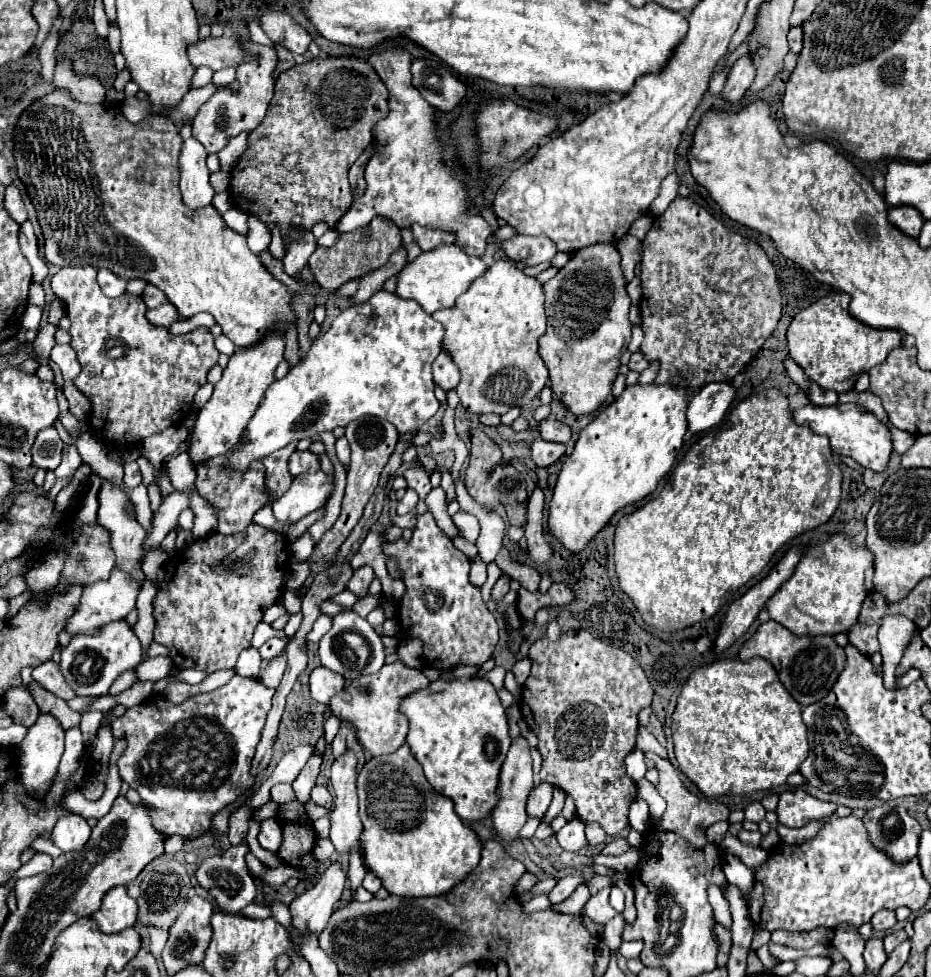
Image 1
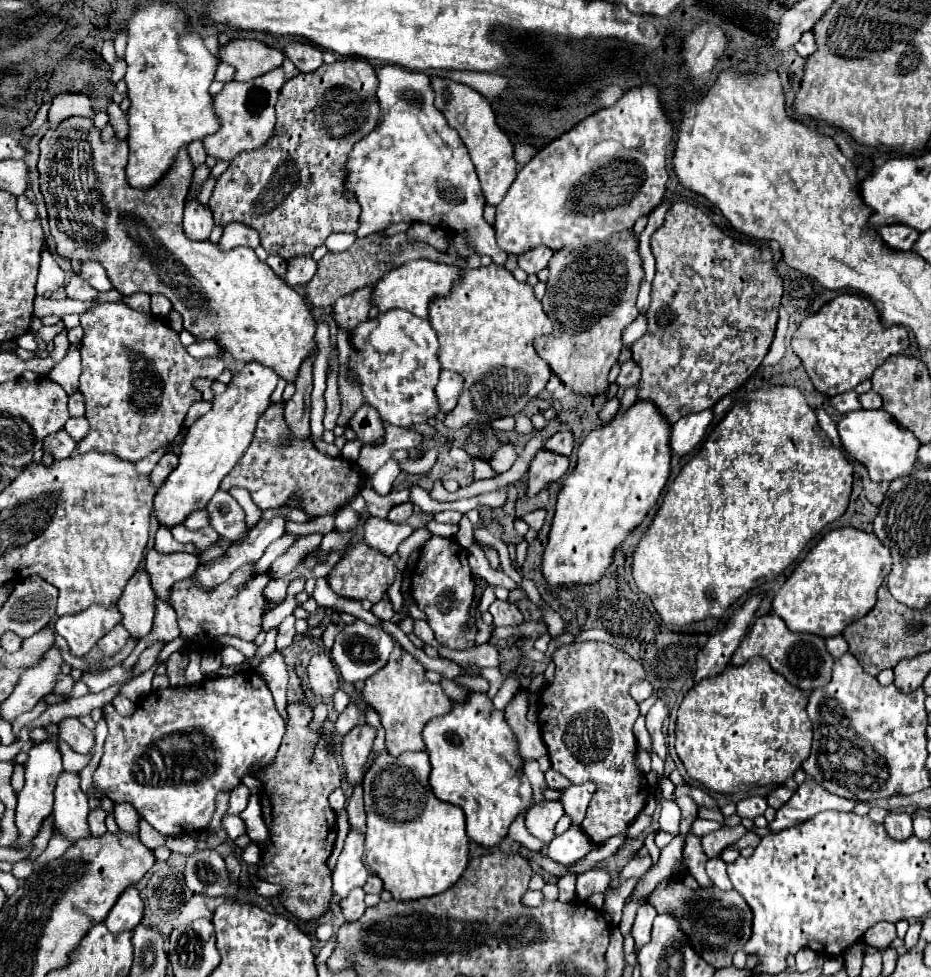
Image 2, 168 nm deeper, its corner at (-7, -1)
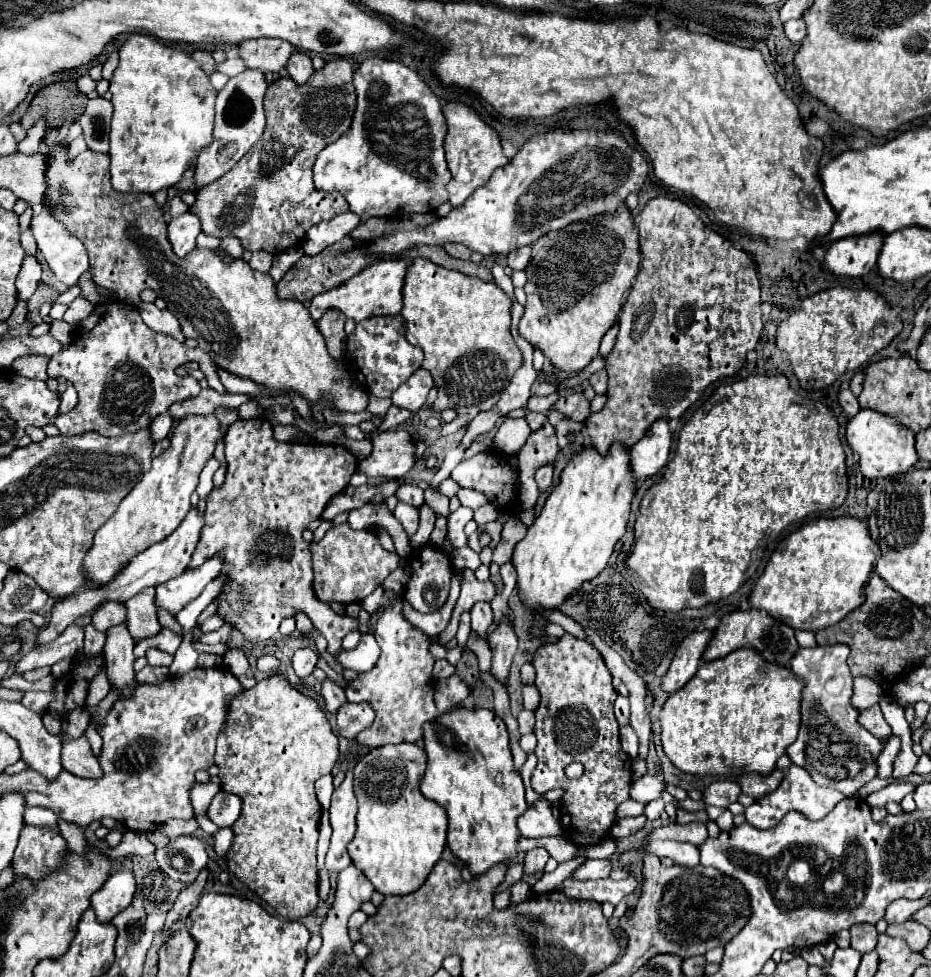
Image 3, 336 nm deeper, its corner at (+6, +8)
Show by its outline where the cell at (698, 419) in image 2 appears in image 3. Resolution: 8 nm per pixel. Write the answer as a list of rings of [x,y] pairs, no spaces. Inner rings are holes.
[[[654,423],[654,427],[630,449],[630,471],[634,481],[654,477],[666,465],[670,445],[672,435],[668,423]]]

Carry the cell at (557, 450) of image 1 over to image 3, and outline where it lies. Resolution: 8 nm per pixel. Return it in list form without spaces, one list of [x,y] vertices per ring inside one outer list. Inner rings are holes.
[[[540,467],[536,471],[536,483],[538,483],[538,491],[546,491],[552,485],[552,469],[554,467]]]

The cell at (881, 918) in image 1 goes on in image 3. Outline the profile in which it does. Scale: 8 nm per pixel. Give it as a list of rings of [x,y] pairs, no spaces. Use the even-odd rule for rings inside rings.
[[[858,923],[858,925],[850,927],[850,933],[852,933],[852,949],[856,949],[858,953],[874,951],[876,937],[878,937],[878,931],[874,925]]]

